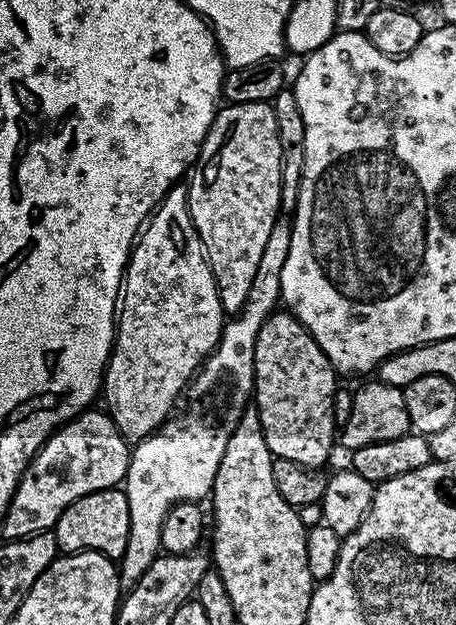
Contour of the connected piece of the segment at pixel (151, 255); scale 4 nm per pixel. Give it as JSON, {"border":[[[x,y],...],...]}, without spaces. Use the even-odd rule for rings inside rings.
{"border":[[[186,186],[171,187],[159,206],[159,215],[155,215],[151,231],[147,231],[143,243],[139,243],[135,263],[131,263],[131,275],[127,275],[127,307],[123,307],[123,320],[117,324],[115,346],[107,359],[101,388],[101,399],[107,402],[107,414],[128,441],[144,439],[167,422],[191,376],[203,366],[203,360],[218,345],[225,322],[225,312],[217,297],[217,285],[207,263],[207,253],[187,208]]]}

